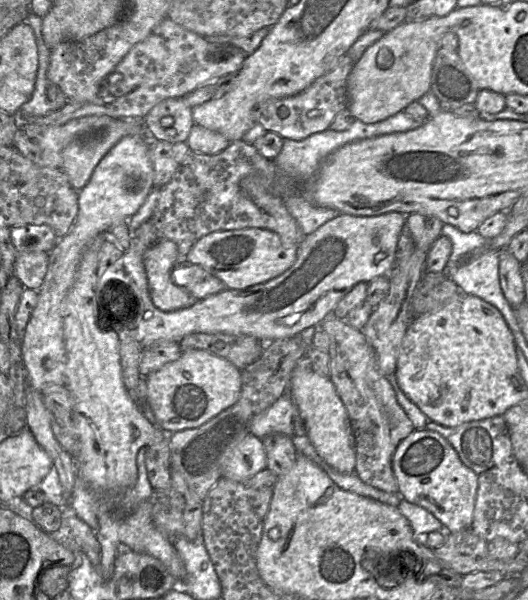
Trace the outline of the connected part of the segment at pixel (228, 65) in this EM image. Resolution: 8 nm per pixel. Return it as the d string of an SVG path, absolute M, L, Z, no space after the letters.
M166 17L146 39L135 44L102 80L95 99L85 103L68 102L62 109L46 116L17 115L17 118L21 123L45 126L60 126L72 119L94 115L143 120L163 100L184 98L204 84L237 73L246 57L240 48L228 43L209 42Z

